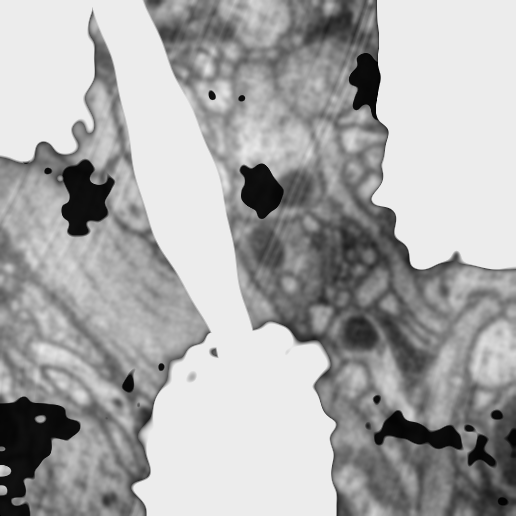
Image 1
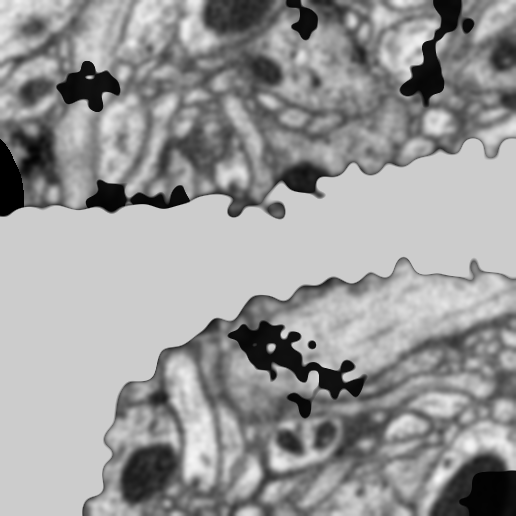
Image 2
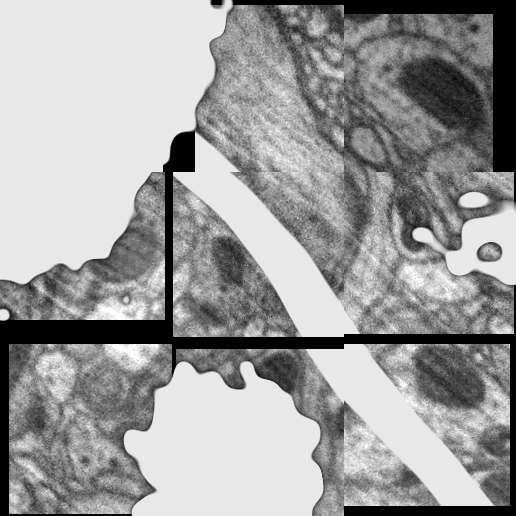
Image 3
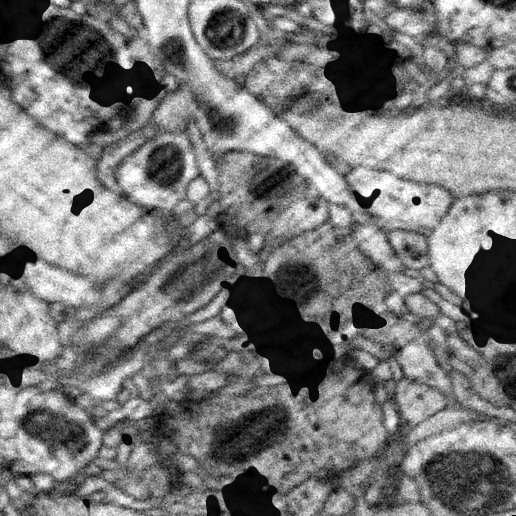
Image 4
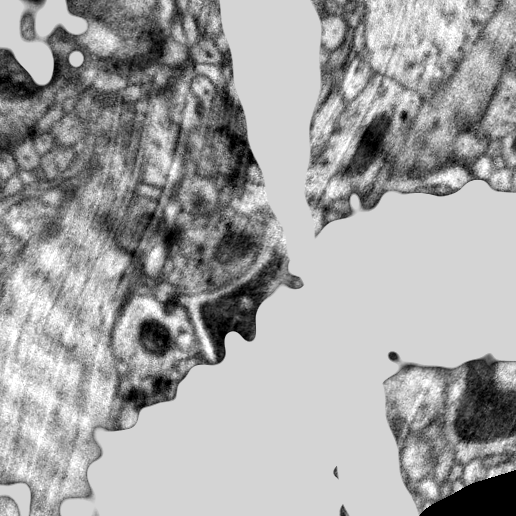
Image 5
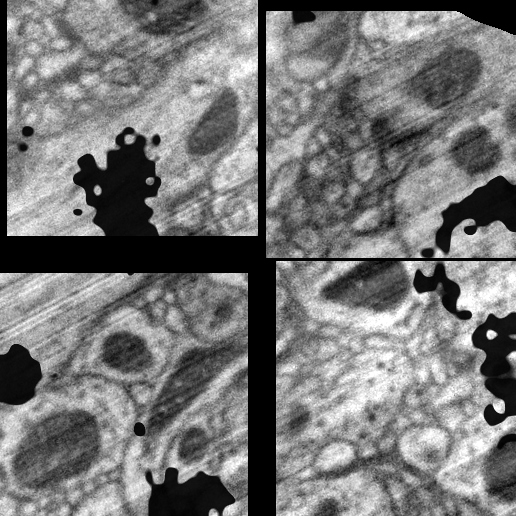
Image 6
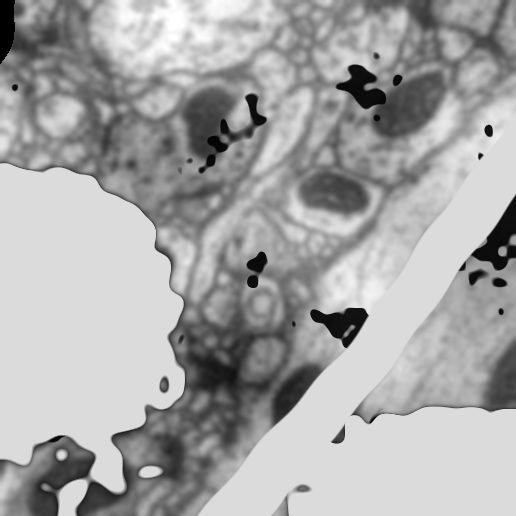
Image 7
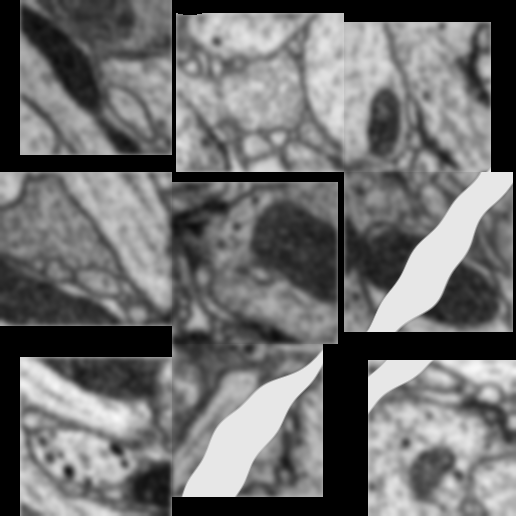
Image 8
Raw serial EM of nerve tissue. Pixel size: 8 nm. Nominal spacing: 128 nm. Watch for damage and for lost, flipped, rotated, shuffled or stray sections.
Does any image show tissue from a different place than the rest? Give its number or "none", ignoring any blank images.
8

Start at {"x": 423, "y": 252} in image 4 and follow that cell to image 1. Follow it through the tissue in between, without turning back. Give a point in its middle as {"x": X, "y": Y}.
{"x": 134, "y": 205}

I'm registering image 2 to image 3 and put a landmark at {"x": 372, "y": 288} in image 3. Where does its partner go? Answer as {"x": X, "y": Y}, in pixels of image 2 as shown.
{"x": 242, "y": 390}

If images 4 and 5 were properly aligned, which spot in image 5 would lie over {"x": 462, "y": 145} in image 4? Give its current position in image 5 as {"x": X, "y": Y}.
{"x": 445, "y": 130}

